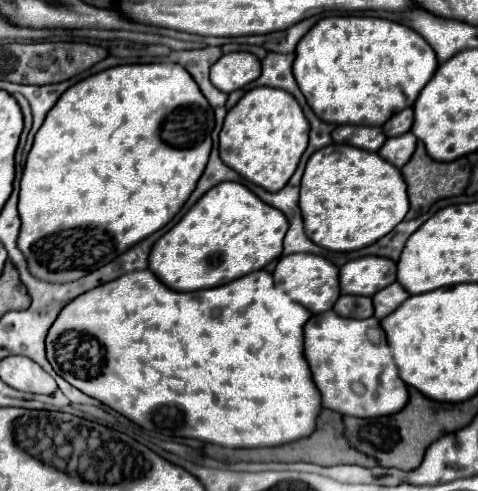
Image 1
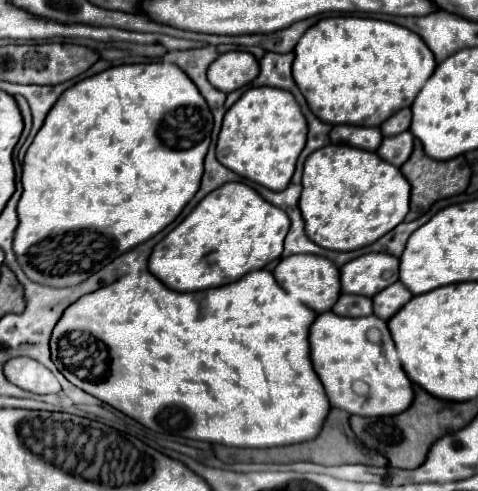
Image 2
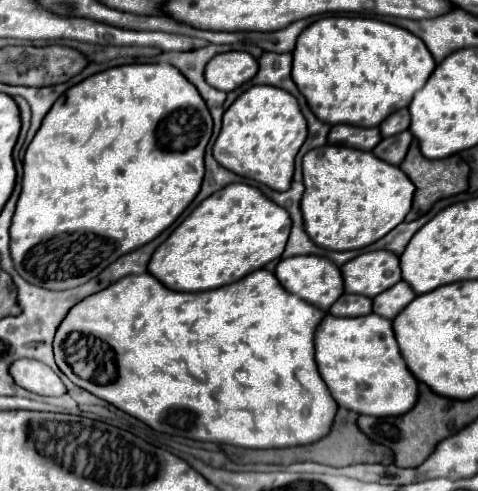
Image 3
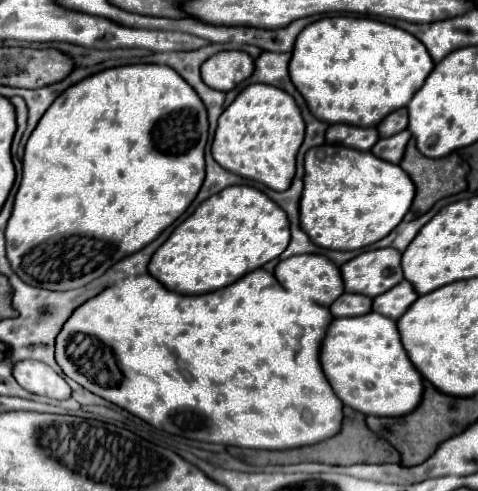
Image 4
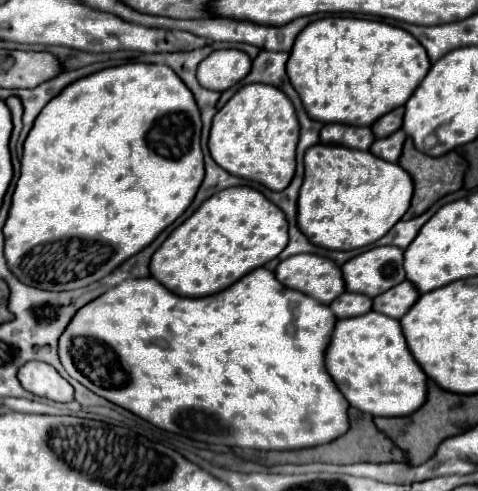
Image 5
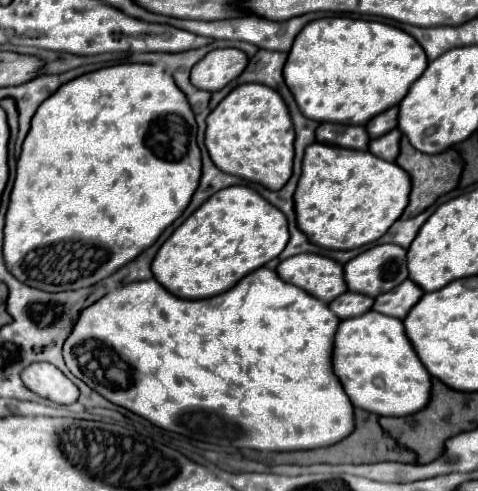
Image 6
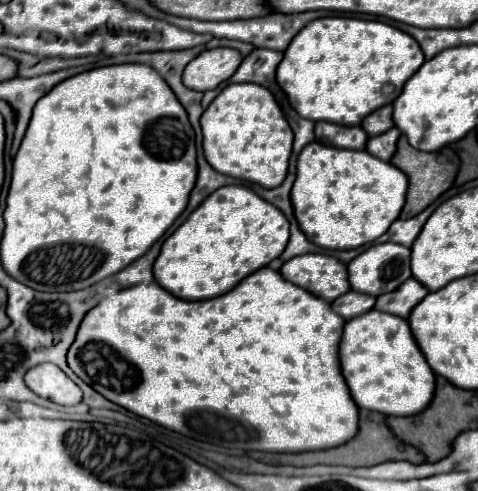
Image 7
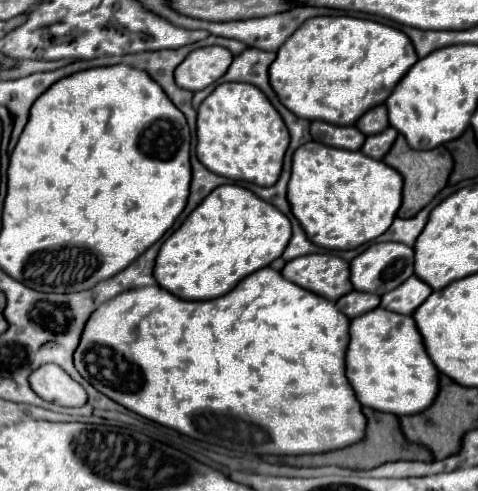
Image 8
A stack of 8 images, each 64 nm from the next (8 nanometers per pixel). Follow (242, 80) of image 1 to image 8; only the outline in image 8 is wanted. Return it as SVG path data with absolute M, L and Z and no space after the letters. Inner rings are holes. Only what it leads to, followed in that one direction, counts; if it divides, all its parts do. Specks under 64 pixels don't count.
M222 46L198 48L188 54L188 60L184 60L180 68L176 68L176 84L192 92L204 90L206 86L214 84L226 74L232 60L234 56L232 52L228 52L228 48Z

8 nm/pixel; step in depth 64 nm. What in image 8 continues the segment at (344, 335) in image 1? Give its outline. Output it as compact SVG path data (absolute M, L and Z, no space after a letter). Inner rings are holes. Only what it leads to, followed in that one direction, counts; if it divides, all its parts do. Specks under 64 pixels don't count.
M374 308L350 320L346 376L362 406L396 416L424 412L438 392L438 370L426 354L412 316L400 316L384 308Z

